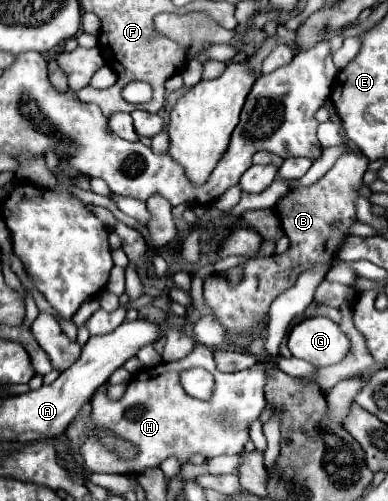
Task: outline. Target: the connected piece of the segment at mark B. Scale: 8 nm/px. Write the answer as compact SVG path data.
M347 149L327 171L327 175L321 177L317 183L289 191L285 197L277 201L275 211L281 217L283 233L291 239L291 249L287 253L247 261L243 265L245 275L239 285L231 285L223 273L211 275L205 281L203 287L205 303L213 309L217 319L231 335L249 331L253 337L259 337L257 323L263 319L263 313L269 311L271 301L279 297L283 291L287 291L289 287L293 287L295 279L303 271L307 271L307 267L313 267L315 263L331 261L331 257L335 257L343 239L349 235L351 223L355 221L353 203L359 197L357 189L363 185L361 177L367 169L367 163L369 159L365 155Z

